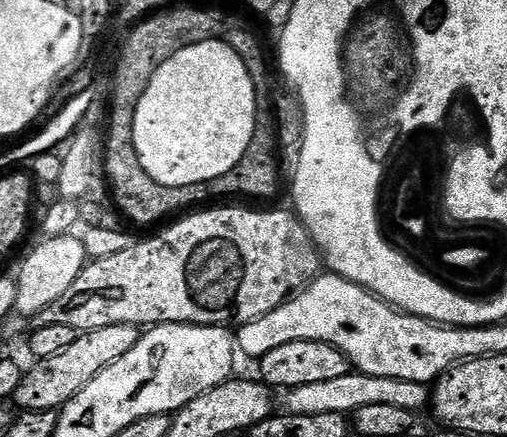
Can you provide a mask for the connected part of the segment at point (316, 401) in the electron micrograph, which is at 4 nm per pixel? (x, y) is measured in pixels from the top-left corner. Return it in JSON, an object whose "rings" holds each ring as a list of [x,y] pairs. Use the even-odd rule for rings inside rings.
{"rings":[[[349,373],[345,377],[337,377],[333,381],[317,381],[317,385],[301,385],[292,387],[286,392],[283,403],[293,415],[312,415],[313,413],[341,413],[347,415],[357,409],[365,409],[365,405],[394,405],[397,409],[405,409],[418,413],[429,403],[429,387],[417,381],[401,381],[393,377],[373,377]]]}

